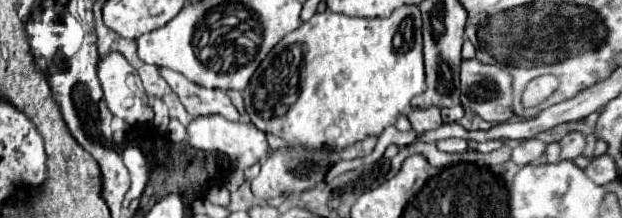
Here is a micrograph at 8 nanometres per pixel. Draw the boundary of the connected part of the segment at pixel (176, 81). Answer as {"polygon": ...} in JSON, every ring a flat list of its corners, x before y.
{"polygon":[[158,68,158,72,168,82,168,86,178,94,180,102,186,106,186,110,192,116,222,114,228,120,234,120,234,122,240,120,238,110,232,106,232,102,224,90,202,88,202,86,190,82,188,78,184,78,182,74,168,70,168,68]]}

